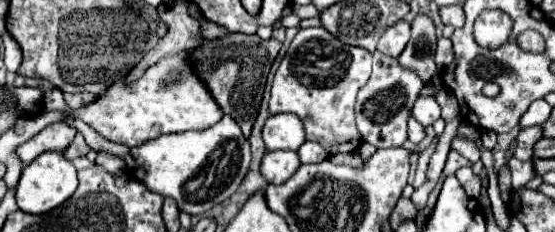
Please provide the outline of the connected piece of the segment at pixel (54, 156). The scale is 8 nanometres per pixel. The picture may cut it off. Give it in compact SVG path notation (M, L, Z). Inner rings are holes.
M44 152L32 164L22 168L22 176L16 186L16 202L22 212L28 214L46 214L60 204L64 204L78 188L76 168L60 152Z

